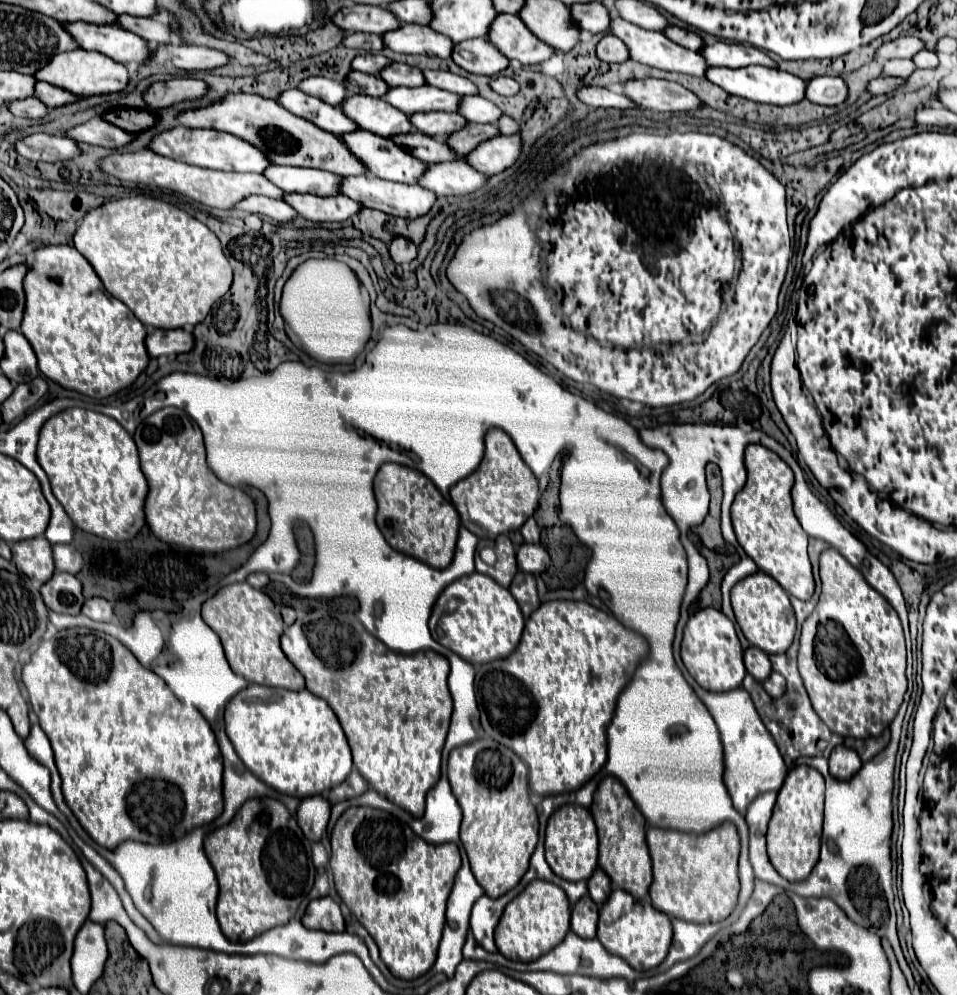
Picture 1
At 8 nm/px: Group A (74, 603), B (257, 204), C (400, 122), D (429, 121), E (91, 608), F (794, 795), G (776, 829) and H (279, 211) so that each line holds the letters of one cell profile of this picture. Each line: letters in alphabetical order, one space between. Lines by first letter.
A
B H
C
D
E
F G

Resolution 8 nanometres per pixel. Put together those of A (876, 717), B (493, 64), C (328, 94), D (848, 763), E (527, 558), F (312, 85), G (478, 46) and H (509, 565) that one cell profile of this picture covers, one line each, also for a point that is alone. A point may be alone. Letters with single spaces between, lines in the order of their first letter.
A
B G
C F
D
E
H

